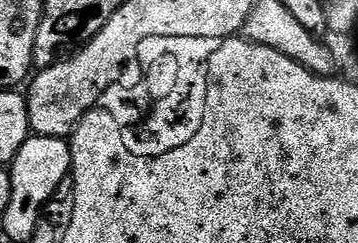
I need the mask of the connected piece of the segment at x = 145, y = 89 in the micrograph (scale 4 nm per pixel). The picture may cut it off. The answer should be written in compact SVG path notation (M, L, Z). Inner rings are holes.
M154 37L150 44L138 42L136 44L137 76L132 83L115 83L110 88L110 93L96 104L103 115L116 123L116 135L120 143L124 143L124 151L128 151L129 157L134 157L134 161L159 161L162 157L173 155L175 150L188 148L188 142L194 141L194 136L200 132L200 117L202 113L207 113L210 109L210 77L212 76L212 59L216 59L218 49L217 40L198 37Z

